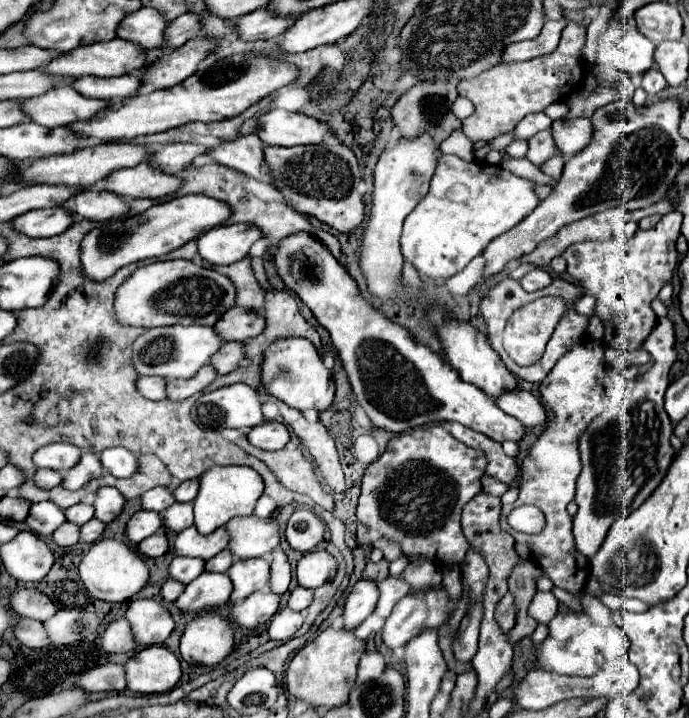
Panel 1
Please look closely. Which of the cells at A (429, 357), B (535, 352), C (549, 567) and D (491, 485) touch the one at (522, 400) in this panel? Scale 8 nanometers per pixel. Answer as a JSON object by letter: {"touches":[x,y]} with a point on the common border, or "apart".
{"A":{"touches":[509,413]},"B":"apart","C":{"touches":[543,404]},"D":"apart"}

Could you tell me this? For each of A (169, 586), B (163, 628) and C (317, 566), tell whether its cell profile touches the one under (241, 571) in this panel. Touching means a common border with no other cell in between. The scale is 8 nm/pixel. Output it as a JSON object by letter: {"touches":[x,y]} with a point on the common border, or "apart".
{"A":"apart","B":"apart","C":"apart"}

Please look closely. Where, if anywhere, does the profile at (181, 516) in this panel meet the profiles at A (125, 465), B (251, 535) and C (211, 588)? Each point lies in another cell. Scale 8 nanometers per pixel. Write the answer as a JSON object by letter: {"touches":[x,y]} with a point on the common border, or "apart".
{"A":"apart","B":"apart","C":"apart"}

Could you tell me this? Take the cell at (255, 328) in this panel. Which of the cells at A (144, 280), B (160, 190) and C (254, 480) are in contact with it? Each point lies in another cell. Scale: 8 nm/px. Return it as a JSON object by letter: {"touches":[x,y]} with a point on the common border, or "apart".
{"A":{"touches":[223,313]},"B":"apart","C":"apart"}

